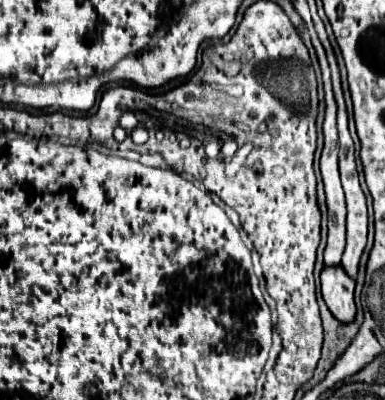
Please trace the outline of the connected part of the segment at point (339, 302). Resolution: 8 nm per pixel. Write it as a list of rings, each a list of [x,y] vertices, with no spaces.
[[[324,265],[320,273],[322,297],[338,321],[352,321],[356,315],[354,281],[342,265]]]

